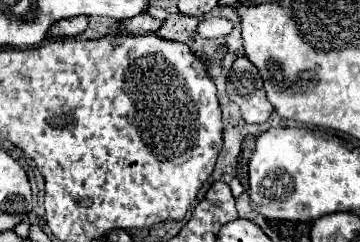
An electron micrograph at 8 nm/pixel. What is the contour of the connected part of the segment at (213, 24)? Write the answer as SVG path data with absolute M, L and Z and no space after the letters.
M210 18L201 21L197 27L200 36L204 38L219 38L228 35L235 28L235 24L223 18Z

